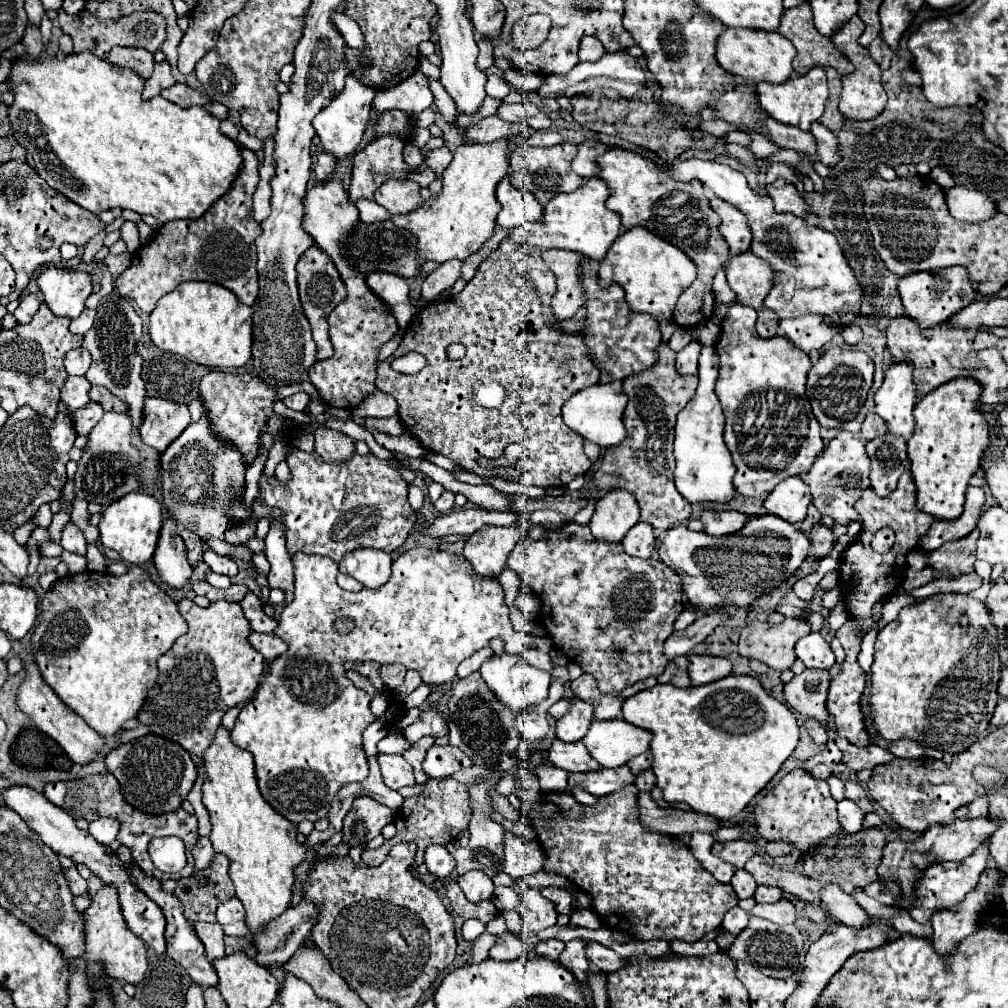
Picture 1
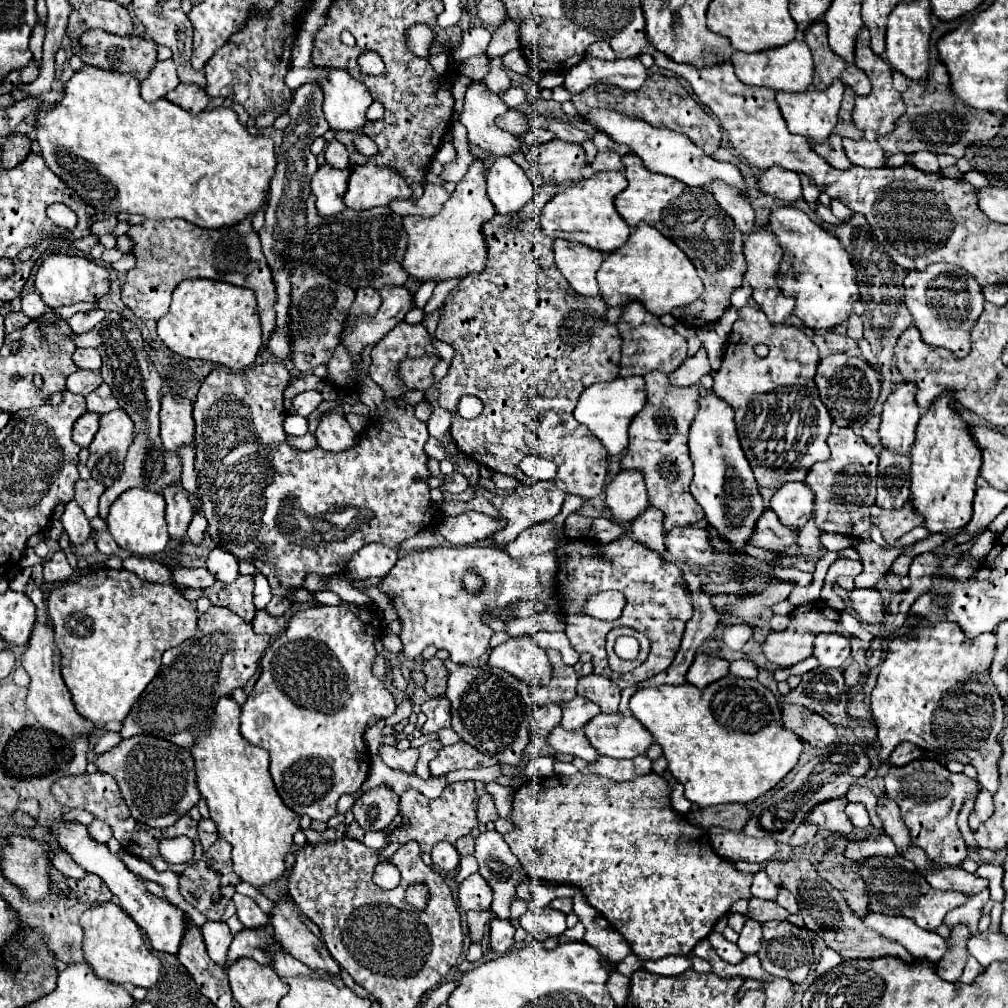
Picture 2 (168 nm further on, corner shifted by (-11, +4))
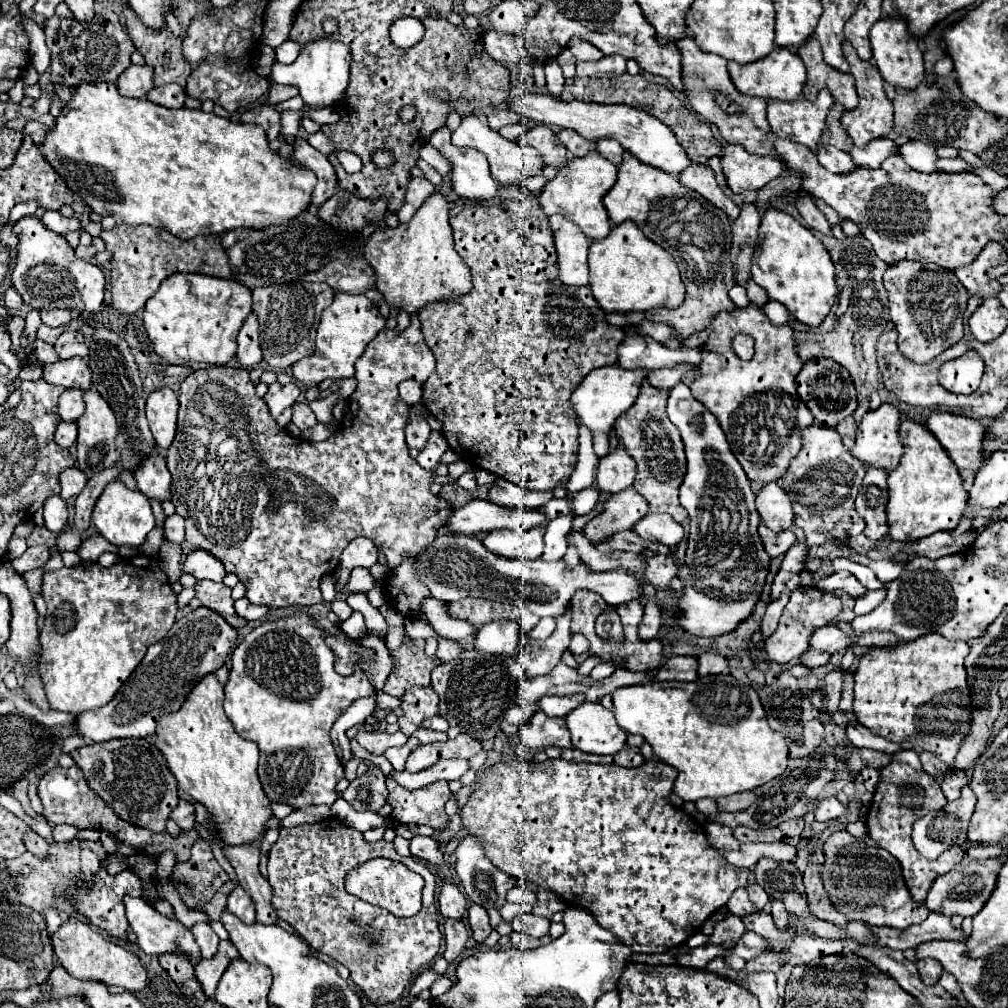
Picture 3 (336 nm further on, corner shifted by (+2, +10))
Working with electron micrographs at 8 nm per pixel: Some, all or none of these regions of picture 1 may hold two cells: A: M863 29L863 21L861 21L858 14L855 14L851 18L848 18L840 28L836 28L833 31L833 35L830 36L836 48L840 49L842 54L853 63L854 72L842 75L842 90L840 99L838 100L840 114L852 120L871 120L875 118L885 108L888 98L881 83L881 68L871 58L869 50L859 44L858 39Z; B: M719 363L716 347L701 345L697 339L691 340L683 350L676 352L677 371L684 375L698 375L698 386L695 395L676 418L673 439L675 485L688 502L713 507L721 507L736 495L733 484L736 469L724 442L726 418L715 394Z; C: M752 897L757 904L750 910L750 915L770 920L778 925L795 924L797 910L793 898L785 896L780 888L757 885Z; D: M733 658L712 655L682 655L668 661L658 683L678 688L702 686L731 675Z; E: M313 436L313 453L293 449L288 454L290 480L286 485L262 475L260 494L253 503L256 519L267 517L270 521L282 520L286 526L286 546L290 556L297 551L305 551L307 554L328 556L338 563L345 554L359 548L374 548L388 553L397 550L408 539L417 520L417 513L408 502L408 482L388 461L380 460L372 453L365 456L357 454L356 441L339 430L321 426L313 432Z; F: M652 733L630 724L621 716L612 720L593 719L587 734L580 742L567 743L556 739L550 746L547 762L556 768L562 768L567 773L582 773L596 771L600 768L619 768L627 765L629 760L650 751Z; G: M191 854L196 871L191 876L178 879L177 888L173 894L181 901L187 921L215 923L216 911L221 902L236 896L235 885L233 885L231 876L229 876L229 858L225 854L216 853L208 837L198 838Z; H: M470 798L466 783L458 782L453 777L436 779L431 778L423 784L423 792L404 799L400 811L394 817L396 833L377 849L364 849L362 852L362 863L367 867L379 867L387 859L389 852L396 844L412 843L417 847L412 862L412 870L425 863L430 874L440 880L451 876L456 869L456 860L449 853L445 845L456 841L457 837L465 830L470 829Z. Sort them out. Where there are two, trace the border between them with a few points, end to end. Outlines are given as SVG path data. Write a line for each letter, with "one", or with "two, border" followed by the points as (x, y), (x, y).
A: one
B: two, border (702, 345), (697, 361), (698, 374)
C: two, border (785, 896), (772, 903), (757, 903)
D: two, border (688, 655), (687, 671), (692, 685)
E: two, border (314, 452), (325, 461), (332, 463), (347, 461), (355, 453)
F: two, border (582, 741), (589, 755), (601, 767)
G: two, border (215, 852), (211, 864), (199, 872), (196, 871)
H: two, border (444, 845), (431, 843), (424, 850), (424, 862)

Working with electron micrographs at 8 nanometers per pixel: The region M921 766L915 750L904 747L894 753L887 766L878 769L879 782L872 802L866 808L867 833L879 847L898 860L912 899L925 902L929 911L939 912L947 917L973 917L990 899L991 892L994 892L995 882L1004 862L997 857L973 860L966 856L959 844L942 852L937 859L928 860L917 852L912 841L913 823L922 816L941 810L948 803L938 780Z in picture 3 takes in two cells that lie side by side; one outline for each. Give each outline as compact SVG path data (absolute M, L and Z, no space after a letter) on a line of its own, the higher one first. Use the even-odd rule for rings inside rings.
M904 747L895 752L891 762L878 769L879 782L874 790L872 802L866 808L868 835L879 847L898 860L900 868L903 869L908 892L911 892L911 897L916 902L924 902L931 883L957 867L966 855L959 844L954 844L946 852L942 852L937 859L928 860L917 852L912 841L913 823L922 816L941 810L948 803L938 780L925 772L921 766L919 755L912 748Z
M965 855L957 867L952 868L947 874L942 874L931 883L926 900L927 909L932 912L939 912L947 917L954 915L975 916L994 892L996 879L1003 866L1003 860L991 857L984 860L973 860Z

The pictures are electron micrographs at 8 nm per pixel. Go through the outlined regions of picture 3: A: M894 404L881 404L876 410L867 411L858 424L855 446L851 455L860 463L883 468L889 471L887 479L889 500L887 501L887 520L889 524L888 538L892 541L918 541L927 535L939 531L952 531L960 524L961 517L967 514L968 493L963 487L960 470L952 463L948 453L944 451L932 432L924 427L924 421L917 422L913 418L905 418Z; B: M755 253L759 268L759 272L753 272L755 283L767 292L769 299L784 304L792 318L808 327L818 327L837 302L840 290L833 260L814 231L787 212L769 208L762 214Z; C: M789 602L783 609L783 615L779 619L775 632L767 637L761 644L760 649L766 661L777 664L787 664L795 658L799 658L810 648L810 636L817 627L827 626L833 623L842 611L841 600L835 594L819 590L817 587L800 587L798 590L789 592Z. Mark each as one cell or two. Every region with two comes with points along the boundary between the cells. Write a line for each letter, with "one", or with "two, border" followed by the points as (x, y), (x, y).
A: two, border (901, 420), (898, 433), (903, 452), (897, 465), (889, 471)
B: one
C: one

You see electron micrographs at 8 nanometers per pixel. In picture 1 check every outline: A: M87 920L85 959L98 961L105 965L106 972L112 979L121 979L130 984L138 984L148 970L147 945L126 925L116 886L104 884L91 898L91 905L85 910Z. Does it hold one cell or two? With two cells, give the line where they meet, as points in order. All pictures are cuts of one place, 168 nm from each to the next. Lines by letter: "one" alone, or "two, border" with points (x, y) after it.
A: one

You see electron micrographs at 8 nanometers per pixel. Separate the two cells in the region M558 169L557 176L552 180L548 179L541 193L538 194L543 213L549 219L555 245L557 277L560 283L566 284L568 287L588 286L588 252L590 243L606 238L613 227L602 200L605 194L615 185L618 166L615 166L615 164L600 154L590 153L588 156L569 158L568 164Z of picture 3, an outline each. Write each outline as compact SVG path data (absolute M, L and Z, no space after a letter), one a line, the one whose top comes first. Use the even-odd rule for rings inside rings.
M600 154L569 158L568 164L558 168L557 176L548 179L538 194L540 206L545 216L559 213L580 228L590 241L606 238L613 227L603 204L603 197L615 185L618 166Z
M559 213L548 216L555 245L557 277L568 287L588 286L590 239Z

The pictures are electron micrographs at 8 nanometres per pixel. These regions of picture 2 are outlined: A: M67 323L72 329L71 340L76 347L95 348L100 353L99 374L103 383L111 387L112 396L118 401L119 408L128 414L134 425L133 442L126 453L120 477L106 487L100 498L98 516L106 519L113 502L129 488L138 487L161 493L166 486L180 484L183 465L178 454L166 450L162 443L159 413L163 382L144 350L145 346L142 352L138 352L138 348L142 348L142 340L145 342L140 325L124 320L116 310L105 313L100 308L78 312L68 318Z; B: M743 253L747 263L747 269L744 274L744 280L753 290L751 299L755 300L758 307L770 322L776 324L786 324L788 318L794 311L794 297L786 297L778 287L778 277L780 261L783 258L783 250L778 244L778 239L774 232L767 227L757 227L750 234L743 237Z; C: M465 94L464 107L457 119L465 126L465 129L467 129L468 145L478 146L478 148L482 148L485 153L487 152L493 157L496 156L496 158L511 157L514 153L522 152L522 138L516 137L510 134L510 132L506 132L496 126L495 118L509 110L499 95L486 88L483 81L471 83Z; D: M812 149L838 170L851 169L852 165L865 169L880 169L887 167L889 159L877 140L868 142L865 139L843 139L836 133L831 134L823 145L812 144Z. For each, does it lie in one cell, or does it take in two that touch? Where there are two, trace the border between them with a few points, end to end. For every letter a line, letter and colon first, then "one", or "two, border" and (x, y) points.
A: two, border (105, 313), (103, 318), (87, 331), (72, 332)
B: one
C: one
D: two, border (842, 138), (841, 143), (846, 157), (853, 164)

